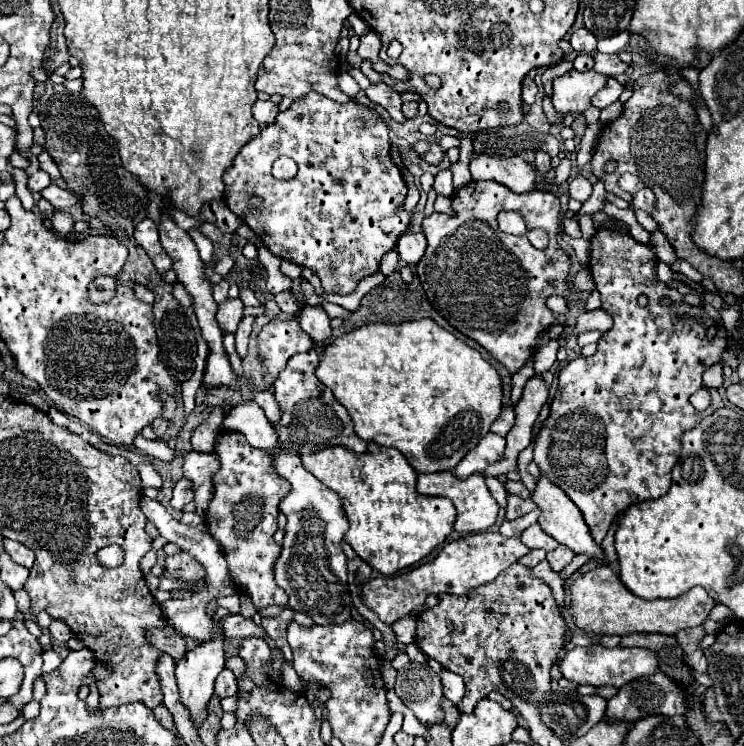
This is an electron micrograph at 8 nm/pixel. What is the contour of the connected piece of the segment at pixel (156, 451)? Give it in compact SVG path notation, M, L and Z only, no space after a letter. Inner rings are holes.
M137 434L135 438L135 448L141 450L141 452L147 452L149 456L161 460L161 462L171 462L173 456L175 456L175 450L171 450L165 442L161 440L145 440L141 434Z

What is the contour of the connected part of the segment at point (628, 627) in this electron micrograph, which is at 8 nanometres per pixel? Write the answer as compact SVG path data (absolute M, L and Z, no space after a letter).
M595 568L587 574L581 574L569 588L571 592L571 616L577 628L591 634L607 636L625 636L635 632L659 632L659 634L677 634L683 628L701 626L709 610L715 606L715 600L709 594L695 586L689 592L669 598L669 600L643 600L627 590L619 576L607 568Z

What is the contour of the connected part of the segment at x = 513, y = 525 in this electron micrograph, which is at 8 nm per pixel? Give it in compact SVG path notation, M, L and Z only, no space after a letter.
M539 508L531 510L529 514L525 514L525 516L521 516L521 518L505 520L505 522L501 524L501 530L499 530L499 532L501 532L503 536L521 536L521 532L523 532L527 526L535 524L537 518L539 518Z

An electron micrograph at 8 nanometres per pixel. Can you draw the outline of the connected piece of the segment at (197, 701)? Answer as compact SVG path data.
M215 620L215 626L217 626L219 634L215 634L213 640L209 640L209 642L197 646L195 650L187 652L183 656L183 660L179 660L179 664L175 668L175 676L177 676L177 686L179 686L181 700L187 706L187 710L191 712L191 716L195 716L195 728L199 728L199 730L203 726L203 720L207 718L207 704L209 704L209 700L213 696L215 678L223 670L223 632L221 632L219 620Z

